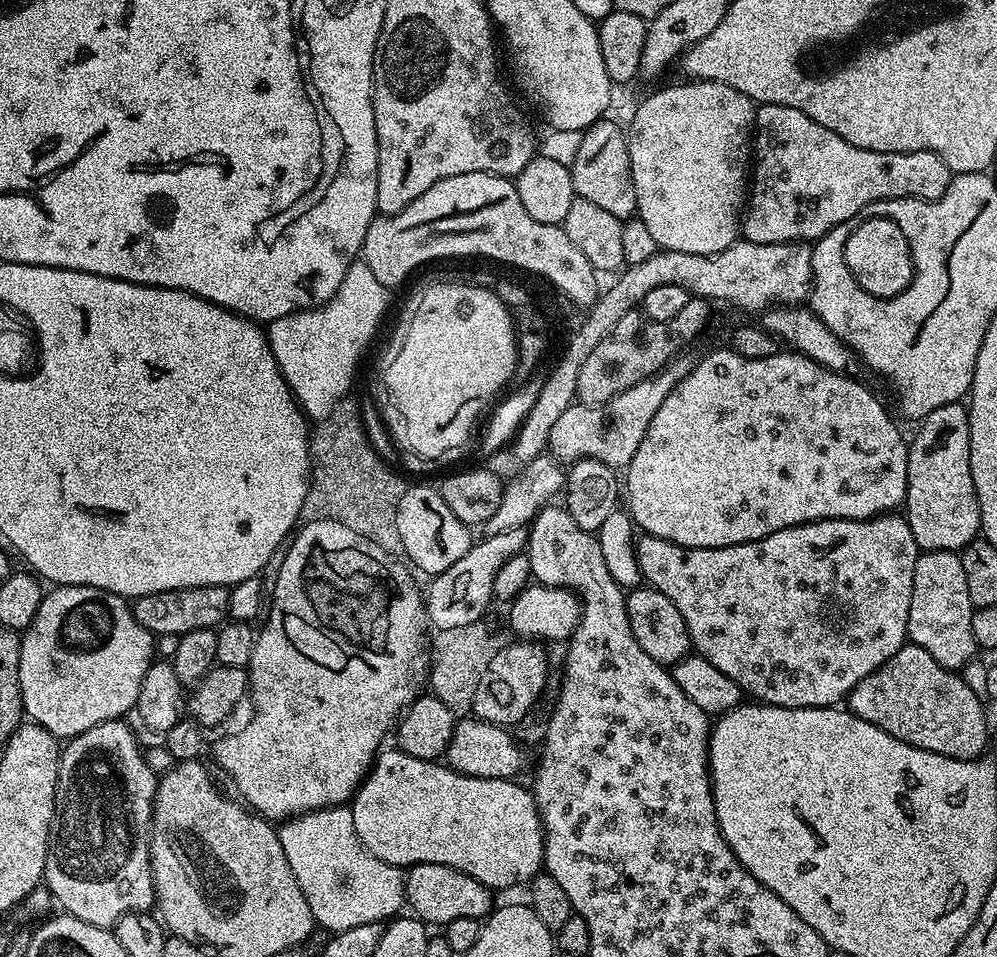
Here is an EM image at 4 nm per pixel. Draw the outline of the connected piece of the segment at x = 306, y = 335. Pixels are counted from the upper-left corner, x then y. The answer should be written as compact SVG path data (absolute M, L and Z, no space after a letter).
M354 262L346 270L346 278L342 278L342 286L338 286L334 298L330 298L327 304L283 316L267 325L268 345L280 366L280 373L284 375L285 382L292 390L292 395L296 396L300 392L316 392L316 396L308 400L306 416L324 416L324 412L332 408L336 396L340 396L344 388L354 388L356 363L359 362L360 355L367 350L368 343L371 342L372 335L375 334L376 327L379 326L380 319L388 308L388 296L390 296L389 289L384 288L382 282L374 278L374 274L370 274L370 266L362 262Z

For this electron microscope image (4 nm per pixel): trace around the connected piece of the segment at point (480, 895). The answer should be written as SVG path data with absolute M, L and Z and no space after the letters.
M413 864L407 869L404 877L404 898L407 907L411 915L428 926L443 926L454 922L454 918L480 920L487 917L494 908L492 896L493 889L445 864Z

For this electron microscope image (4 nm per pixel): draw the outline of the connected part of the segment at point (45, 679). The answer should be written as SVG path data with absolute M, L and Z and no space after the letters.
M61 584L53 587L51 590L45 591L42 602L38 606L38 614L34 614L34 622L30 622L30 626L25 628L22 635L20 636L20 661L18 662L18 678L20 679L20 689L22 690L22 702L24 703L24 716L27 717L31 723L41 724L46 730L50 730L50 734L54 734L57 738L71 738L82 734L86 730L90 730L94 726L98 726L102 722L107 720L119 720L127 717L127 712L131 713L136 707L138 702L138 694L142 689L142 680L146 677L147 670L154 663L154 636L153 633L149 632L148 629L144 628L134 618L132 613L131 603L125 597L114 594L110 590L98 590L94 586L78 586L77 584Z

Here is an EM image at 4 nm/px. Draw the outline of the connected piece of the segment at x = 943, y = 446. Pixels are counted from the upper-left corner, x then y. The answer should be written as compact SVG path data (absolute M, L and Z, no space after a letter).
M960 402L938 406L938 410L919 421L917 428L920 429L917 430L916 437L911 437L908 446L908 485L902 505L903 515L920 552L959 552L981 535L978 494L974 490L974 478L970 474L970 422L967 407Z

